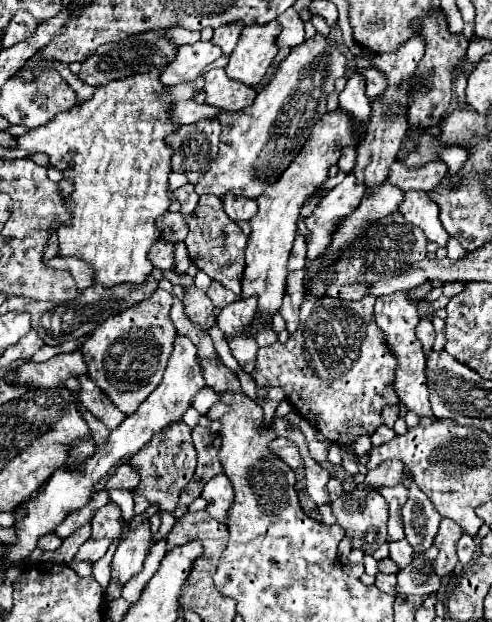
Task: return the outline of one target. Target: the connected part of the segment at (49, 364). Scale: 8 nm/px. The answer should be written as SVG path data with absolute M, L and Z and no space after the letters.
M81 351L75 353L59 353L45 363L25 363L17 369L19 383L35 381L41 387L55 387L63 385L73 375L83 375L87 371L85 359Z

